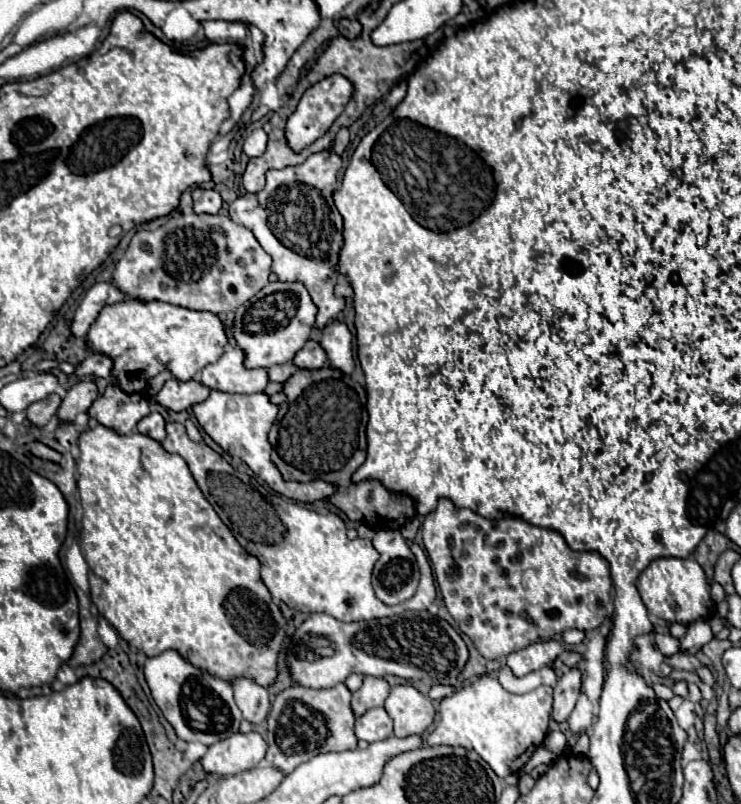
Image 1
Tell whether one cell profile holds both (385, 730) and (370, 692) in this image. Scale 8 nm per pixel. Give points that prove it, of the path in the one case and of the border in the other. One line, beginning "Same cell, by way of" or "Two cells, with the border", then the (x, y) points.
Two cells, with the border (356, 716), (363, 715), (363, 713), (365, 713), (365, 711), (368, 711), (369, 709), (384, 706)

